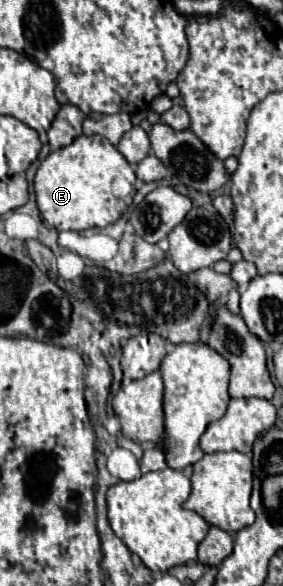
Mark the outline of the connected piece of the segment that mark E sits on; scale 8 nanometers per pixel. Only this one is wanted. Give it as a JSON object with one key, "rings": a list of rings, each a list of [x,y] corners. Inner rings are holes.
{"rings":[[[78,137],[72,145],[52,151],[34,177],[36,203],[44,223],[56,231],[84,231],[118,221],[134,197],[134,169],[104,137]]]}

